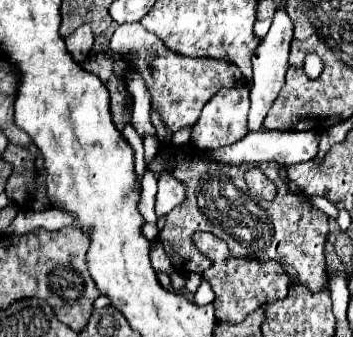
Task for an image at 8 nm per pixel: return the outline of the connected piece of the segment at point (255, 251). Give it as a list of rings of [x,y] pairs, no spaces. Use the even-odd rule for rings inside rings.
[[[163,145],[161,153],[167,159],[169,171],[187,185],[185,203],[167,213],[165,227],[159,233],[161,245],[177,271],[203,273],[211,267],[211,261],[201,259],[201,251],[197,251],[191,241],[191,233],[199,229],[211,231],[223,239],[231,249],[231,257],[281,263],[291,285],[307,283],[311,291],[323,291],[323,287],[327,287],[325,241],[329,229],[323,211],[311,207],[305,199],[299,199],[299,195],[289,191],[287,183],[279,183],[275,199],[265,201],[247,189],[243,179],[243,173],[247,171],[245,165],[231,167],[203,161],[191,145]]]

